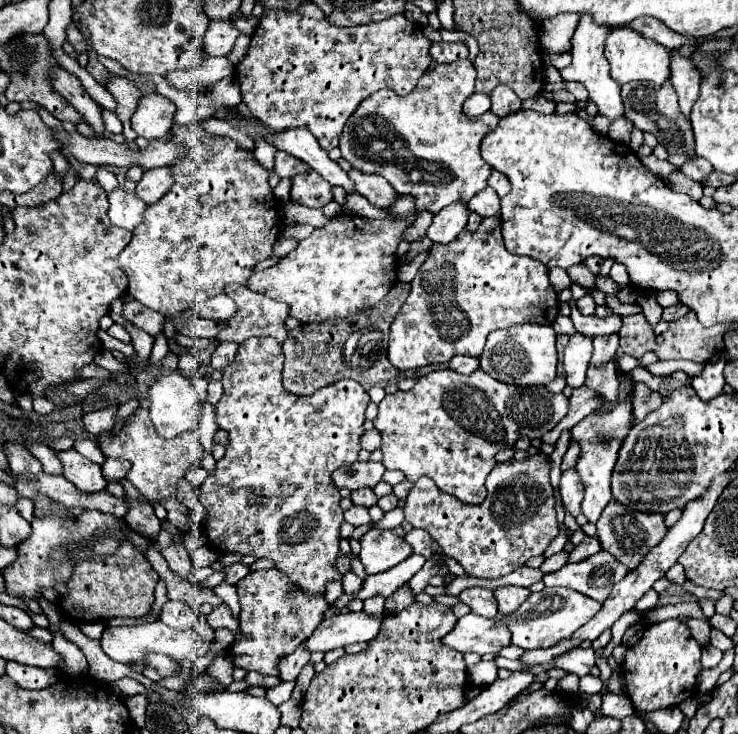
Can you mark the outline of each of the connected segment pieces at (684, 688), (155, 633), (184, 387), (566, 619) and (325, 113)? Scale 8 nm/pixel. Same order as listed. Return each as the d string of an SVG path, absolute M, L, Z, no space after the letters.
M679 619L653 623L645 629L643 639L631 645L621 663L625 691L635 709L655 711L675 707L697 691L697 675L701 673L701 645L693 639L691 629Z
M161 621L129 625L129 627L107 627L101 637L101 647L113 661L119 661L125 665L135 665L135 663L145 665L145 659L149 653L165 653L167 657L171 657L179 665L183 665L185 661L195 663L197 659L201 659L209 651L209 643L199 633L195 633L195 629L177 631L177 629L167 627Z
M171 373L161 377L151 389L149 389L149 415L153 421L155 431L165 437L165 439L173 439L177 435L181 435L183 431L195 429L201 421L201 401L197 397L197 391L193 387L193 383L179 375L179 373Z
M545 587L539 593L531 593L519 609L515 609L509 615L497 615L493 617L495 623L505 623L511 631L511 641L517 641L517 647L523 649L549 649L557 645L563 639L569 639L581 625L585 625L597 611L601 609L601 603L565 587Z
M303 3L297 11L263 11L247 55L239 65L235 65L235 77L241 85L245 105L257 119L273 129L307 127L321 147L331 151L333 147L339 147L343 127L363 99L379 89L391 89L397 91L397 95L407 95L417 85L417 79L431 65L429 47L431 41L403 13L377 23L333 27L325 23L323 11L317 5Z

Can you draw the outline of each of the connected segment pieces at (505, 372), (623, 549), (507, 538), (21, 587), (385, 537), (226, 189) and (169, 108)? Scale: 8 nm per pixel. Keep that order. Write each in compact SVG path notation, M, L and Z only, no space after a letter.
M535 323L493 331L479 357L479 363L487 375L491 375L501 383L549 385L555 379L555 367L557 367L555 331L551 325L535 325Z
M611 501L599 521L597 521L597 535L601 541L601 547L609 551L619 563L623 563L629 571L639 567L639 563L645 559L645 555L661 543L661 539L667 535L669 527L665 525L665 515L645 515L641 511L633 511L629 507L621 507L617 501Z
M543 451L523 461L509 459L497 463L487 477L487 497L481 505L465 505L459 499L451 499L433 479L421 477L405 499L405 519L413 527L425 529L441 545L445 555L459 561L467 575L485 579L509 575L531 557L543 555L549 543L559 535L553 487L549 483L551 467L553 461Z
M83 511L71 523L61 523L59 519L35 519L31 525L31 535L17 547L17 561L1 571L11 597L23 595L35 599L35 595L41 595L41 589L55 587L57 581L67 583L77 561L115 551L119 541L125 539L121 527L127 527L123 519L117 521L113 515L101 515L99 511Z
M371 529L361 537L359 559L369 575L383 573L413 553L413 547L389 529Z
M199 121L191 123L191 125L173 125L173 139L177 139L177 143L185 145L189 149L189 155L185 159L181 159L181 163L175 163L171 169L173 169L173 177L175 177L175 185L171 187L171 191L167 195L163 195L157 203L149 205L143 213L143 221L135 227L133 231L133 239L131 243L119 253L119 269L127 275L129 279L129 287L127 287L127 295L137 299L139 303L143 303L145 307L153 309L153 311L159 311L163 313L165 317L171 317L175 313L181 313L185 311L187 307L191 307L191 303L197 303L197 301L207 301L215 295L221 295L225 293L225 287L231 285L231 283L239 283L239 285L245 285L245 279L249 279L249 275L253 273L253 265L267 259L271 255L271 247L273 243L277 241L279 237L279 211L277 211L277 205L275 205L275 197L269 189L269 183L267 183L267 171L257 163L257 159L253 157L251 151L245 151L241 149L233 139L229 137L215 137L215 135L209 135Z
M159 93L139 99L139 107L131 117L131 127L139 137L147 141L161 139L169 133L173 125L175 105Z

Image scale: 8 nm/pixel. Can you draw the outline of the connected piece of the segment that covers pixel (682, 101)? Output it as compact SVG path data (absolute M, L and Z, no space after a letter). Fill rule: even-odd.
M679 55L671 59L671 75L673 75L673 87L679 95L679 109L685 115L685 119L689 119L691 107L699 99L701 75L697 75L697 69L693 67L693 63L689 63L687 57Z

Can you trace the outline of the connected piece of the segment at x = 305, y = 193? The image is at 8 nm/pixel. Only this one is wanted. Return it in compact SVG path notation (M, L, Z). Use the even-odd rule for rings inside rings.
M309 169L309 171L293 177L291 201L311 207L311 209L321 209L329 201L333 201L331 185L325 179L321 179L321 175L317 175L317 171Z

